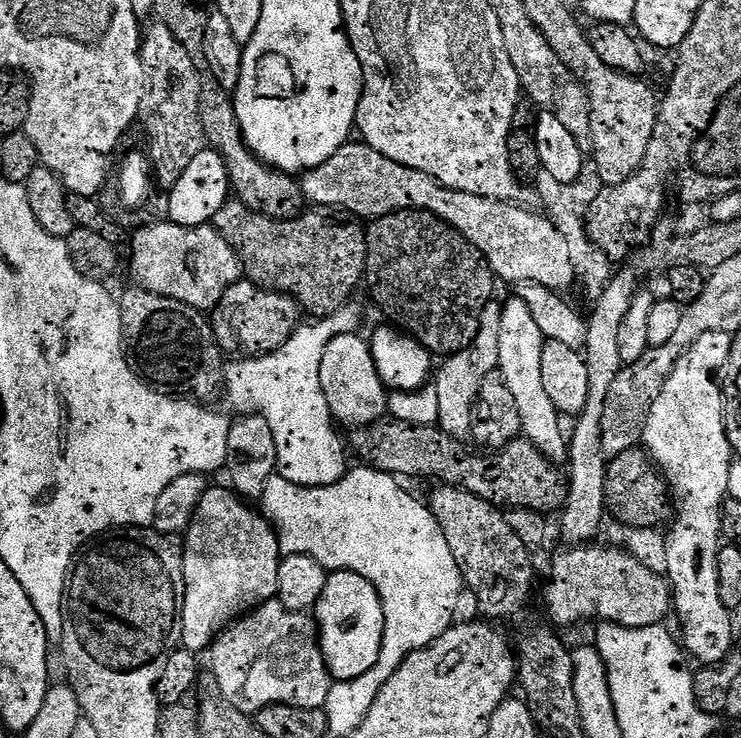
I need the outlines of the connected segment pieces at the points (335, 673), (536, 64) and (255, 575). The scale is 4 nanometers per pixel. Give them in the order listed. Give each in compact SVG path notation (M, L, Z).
M331 573L326 582L326 590L322 590L320 600L315 606L314 619L320 637L320 649L324 655L324 665L328 667L333 681L362 678L362 674L366 674L366 670L371 670L378 662L378 654L382 650L382 634L384 633L382 602L378 590L374 590L374 586L370 586L370 582L366 578L362 578L362 574Z
M527 18L520 20L501 19L502 42L506 42L506 54L510 54L510 62L514 62L514 70L520 79L523 95L541 113L558 118L570 134L578 142L578 146L585 150L591 149L592 135L590 134L590 102L588 92L583 84L576 79L576 75L564 65L554 54L550 42Z
M210 486L194 510L194 518L183 533L184 546L184 609L182 610L182 634L180 643L191 652L200 654L212 647L212 641L249 609L255 610L270 600L277 599L278 566L282 559L276 532L268 523L267 516L256 512L243 496L231 487Z

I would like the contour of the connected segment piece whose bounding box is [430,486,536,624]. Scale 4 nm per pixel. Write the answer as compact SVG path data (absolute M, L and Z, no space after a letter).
M440 486L437 489L430 507L450 546L450 554L454 554L454 562L458 562L458 570L464 575L467 591L476 595L489 621L526 623L528 607L532 604L532 583L536 580L536 572L532 569L533 553L522 546L522 538L510 530L507 515L496 505L461 488Z

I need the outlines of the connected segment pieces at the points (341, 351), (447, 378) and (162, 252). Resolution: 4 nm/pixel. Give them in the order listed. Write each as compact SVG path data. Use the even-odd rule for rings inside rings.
M354 332L342 334L334 338L330 346L326 346L326 354L322 354L322 394L326 394L333 421L340 426L345 424L348 430L370 426L390 412L389 389L384 387L378 366L374 366L369 341L362 337Z
M489 302L480 319L478 334L470 346L463 348L461 352L455 352L447 357L444 364L435 369L434 387L436 401L438 402L438 427L446 434L457 438L464 438L472 430L472 407L478 398L478 390L482 390L482 382L499 369L498 362L498 338L502 330L501 305Z
M163 222L148 224L132 236L132 276L139 287L196 308L208 314L218 306L222 294L242 278L238 254L215 228L187 228Z

